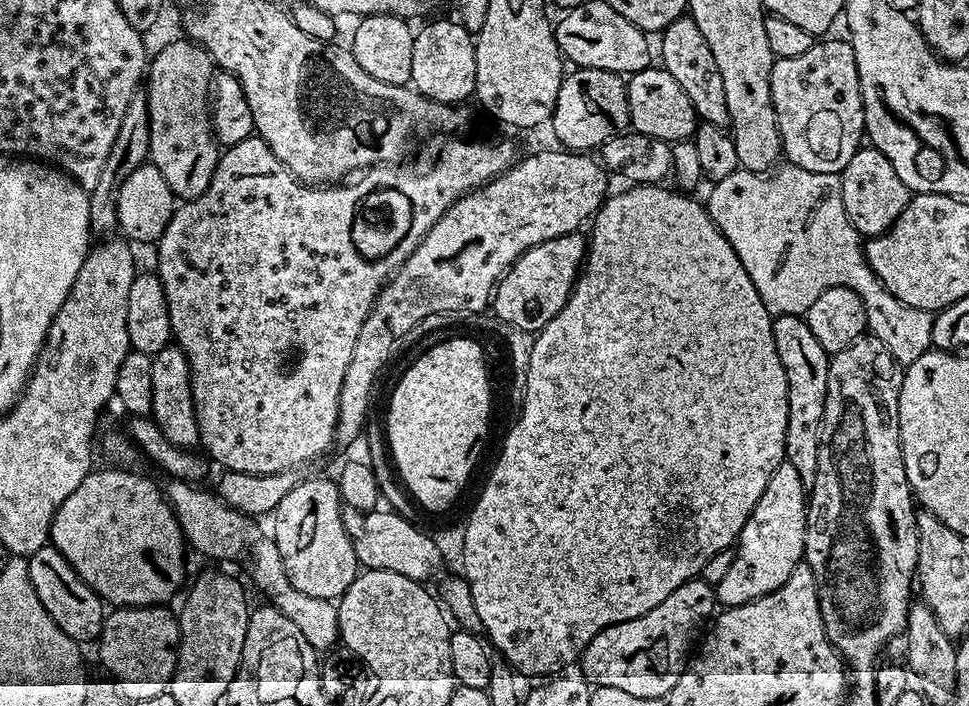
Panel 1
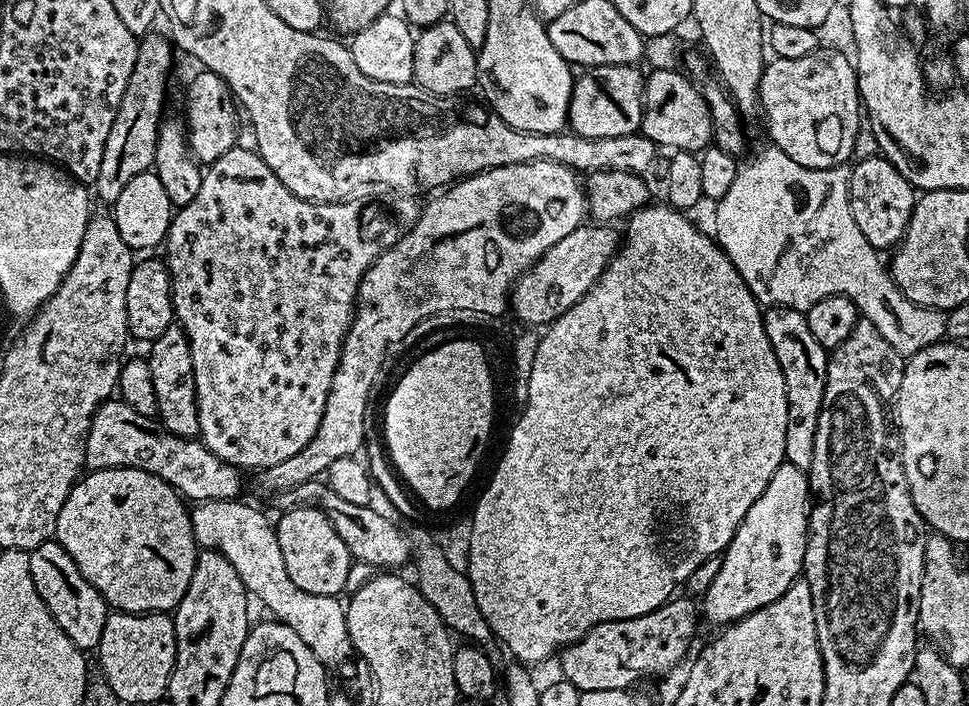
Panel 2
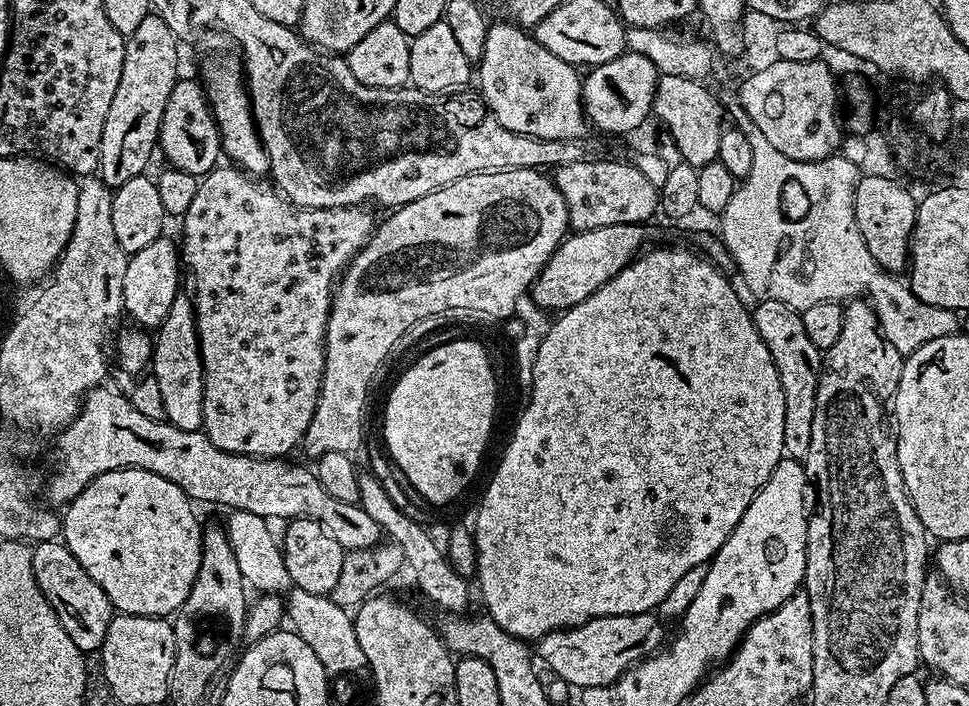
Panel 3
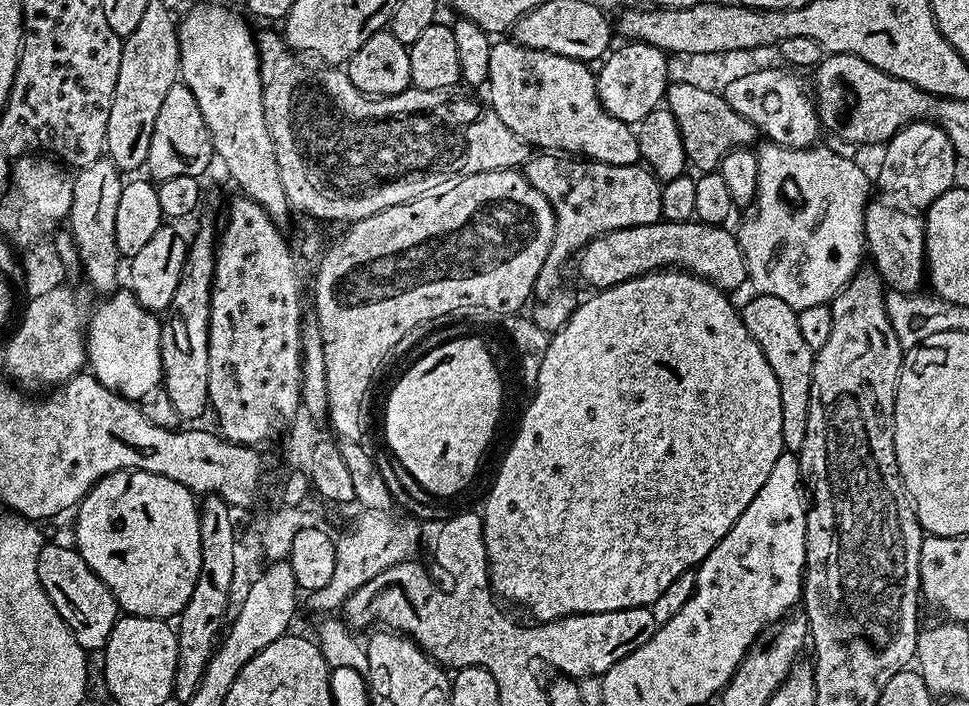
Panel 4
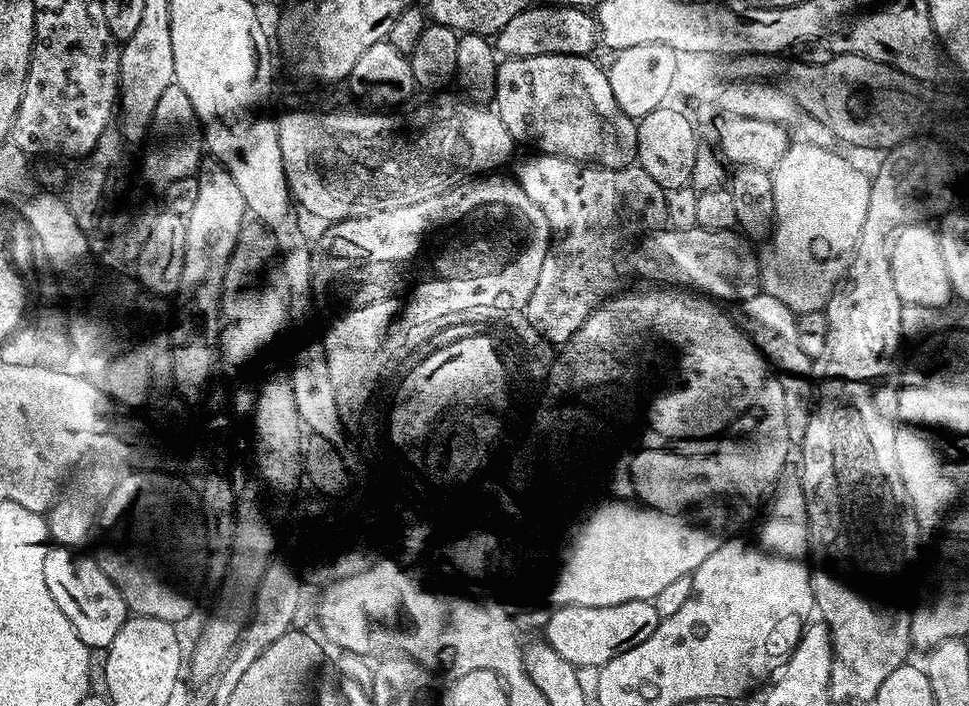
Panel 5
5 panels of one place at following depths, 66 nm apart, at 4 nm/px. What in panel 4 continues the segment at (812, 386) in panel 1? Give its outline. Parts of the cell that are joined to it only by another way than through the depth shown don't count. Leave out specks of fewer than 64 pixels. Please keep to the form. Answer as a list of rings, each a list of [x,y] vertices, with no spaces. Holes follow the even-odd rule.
[[[752,296],[753,300],[742,308],[746,330],[758,342],[762,354],[766,354],[766,362],[770,362],[770,370],[774,370],[774,378],[778,378],[780,397],[782,398],[782,442],[785,449],[799,454],[802,442],[806,442],[806,422],[810,414],[810,386],[812,371],[816,361],[810,346],[802,339],[798,327],[798,311],[774,296]]]

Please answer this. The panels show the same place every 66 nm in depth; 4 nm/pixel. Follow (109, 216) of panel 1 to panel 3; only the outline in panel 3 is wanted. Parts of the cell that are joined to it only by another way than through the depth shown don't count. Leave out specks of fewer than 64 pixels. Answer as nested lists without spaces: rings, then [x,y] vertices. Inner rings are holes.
[[[155,14],[142,18],[138,30],[125,39],[122,79],[118,81],[118,90],[114,90],[110,114],[106,114],[106,126],[102,126],[98,176],[106,187],[121,188],[130,182],[130,178],[138,178],[149,171],[152,151],[157,151],[160,142],[162,114],[166,114],[170,90],[174,90],[181,75],[179,46],[174,30],[170,30],[170,26]]]

